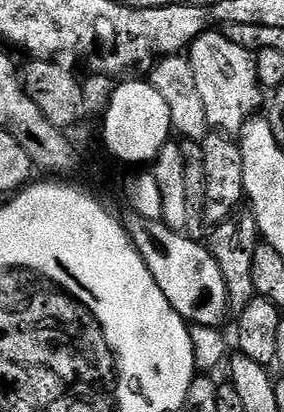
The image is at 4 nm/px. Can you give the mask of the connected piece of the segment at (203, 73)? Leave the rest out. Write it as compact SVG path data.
M214 29L193 42L187 52L187 66L193 75L195 89L199 93L199 101L203 103L203 113L207 113L210 128L221 133L240 132L256 112L253 110L256 107L258 110L263 95L257 82L254 56L239 45L231 45L223 33Z

